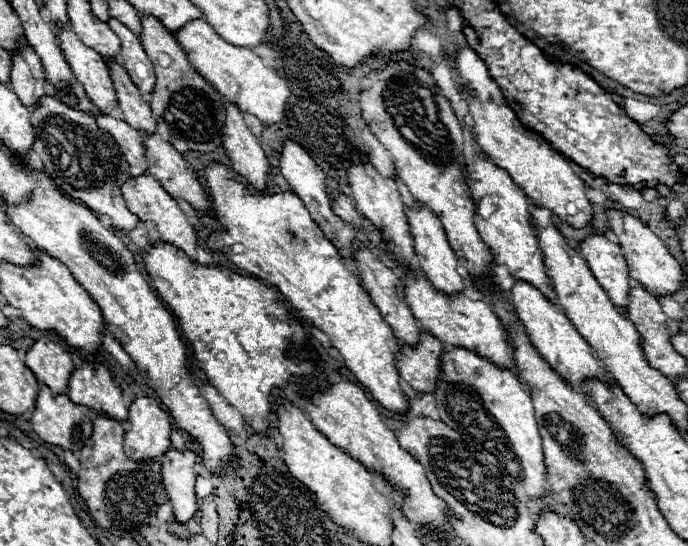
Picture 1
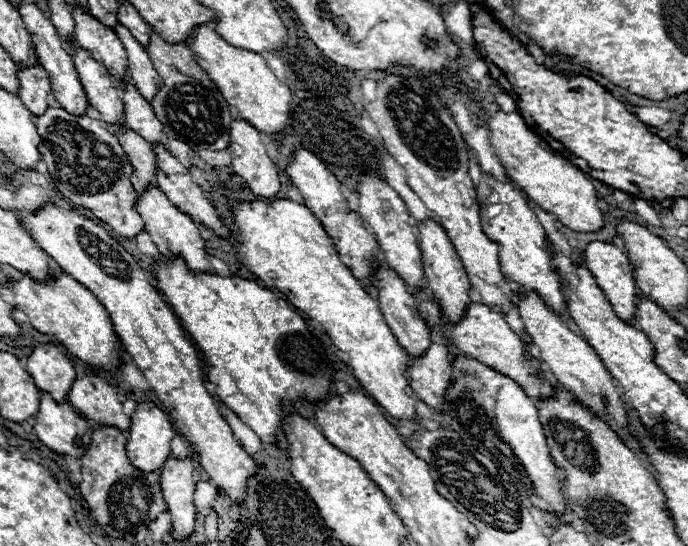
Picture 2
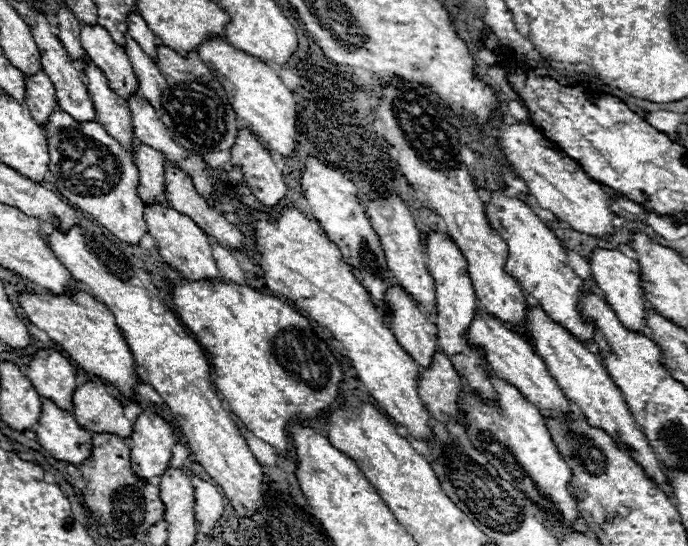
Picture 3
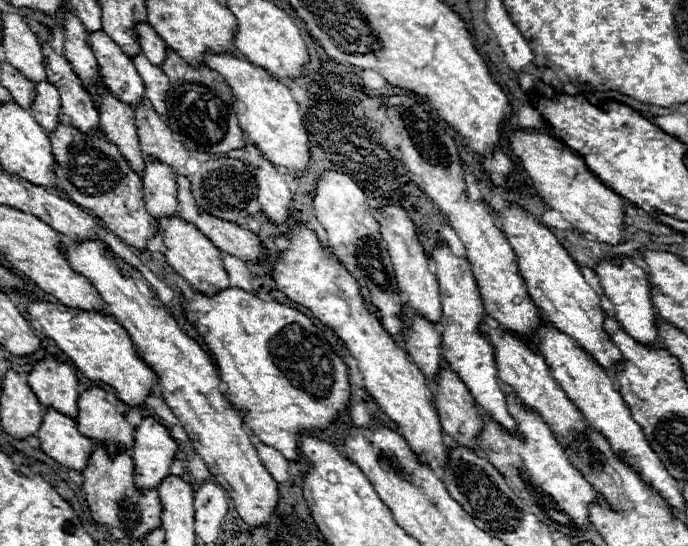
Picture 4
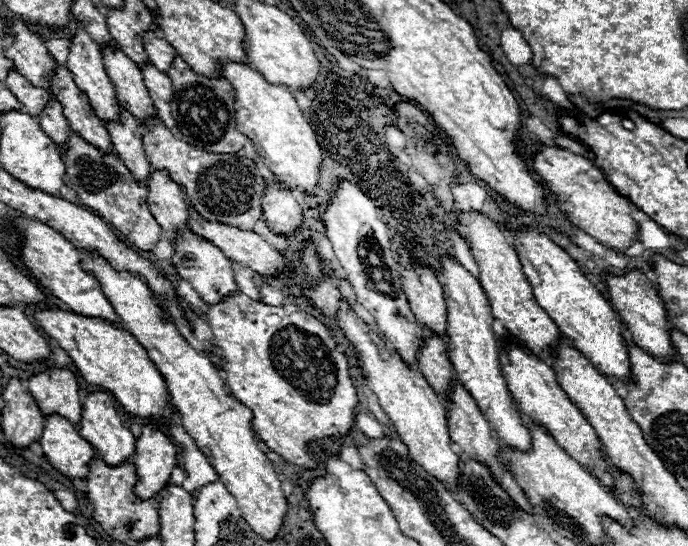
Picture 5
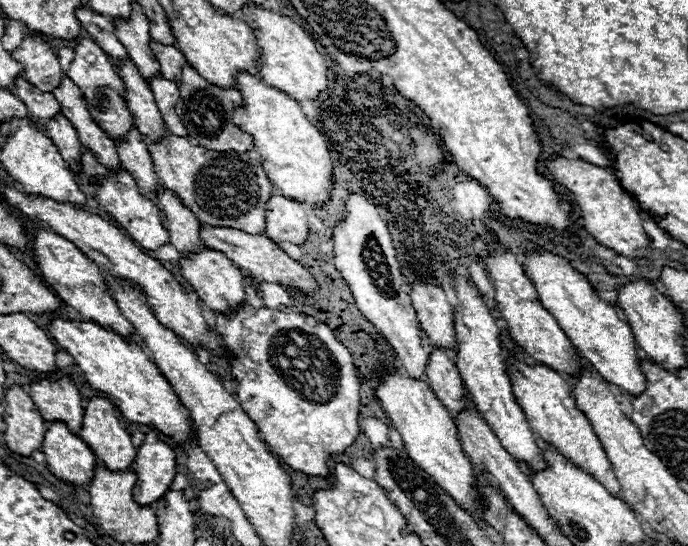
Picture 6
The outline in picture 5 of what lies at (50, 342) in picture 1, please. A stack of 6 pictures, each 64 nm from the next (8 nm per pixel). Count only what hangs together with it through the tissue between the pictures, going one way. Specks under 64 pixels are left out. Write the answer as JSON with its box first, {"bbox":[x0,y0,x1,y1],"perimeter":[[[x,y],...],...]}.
{"bbox":[28,368,82,424],"perimeter":[[[46,368],[28,380],[30,394],[38,402],[44,416],[58,414],[78,424],[82,414],[78,382],[66,368]]]}

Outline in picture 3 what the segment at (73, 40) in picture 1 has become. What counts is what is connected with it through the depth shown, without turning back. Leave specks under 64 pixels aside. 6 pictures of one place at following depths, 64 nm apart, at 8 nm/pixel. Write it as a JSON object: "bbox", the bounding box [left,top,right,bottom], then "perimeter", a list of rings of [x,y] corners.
{"bbox":[82,62,134,150],"perimeter":[[[88,62],[82,72],[86,76],[86,88],[96,110],[96,120],[110,136],[116,136],[116,140],[120,140],[120,144],[130,150],[134,134],[130,128],[132,124],[126,100],[108,88],[108,78],[94,62]]]}

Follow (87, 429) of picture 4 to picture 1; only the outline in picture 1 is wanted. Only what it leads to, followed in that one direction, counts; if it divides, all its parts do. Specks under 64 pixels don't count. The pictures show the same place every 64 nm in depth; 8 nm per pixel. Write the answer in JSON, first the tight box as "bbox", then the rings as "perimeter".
{"bbox":[68,360,128,422],"perimeter":[[[106,360],[84,362],[80,368],[74,368],[68,380],[68,396],[76,404],[84,404],[96,412],[106,412],[114,420],[124,422],[128,418],[122,390],[116,386]]]}

